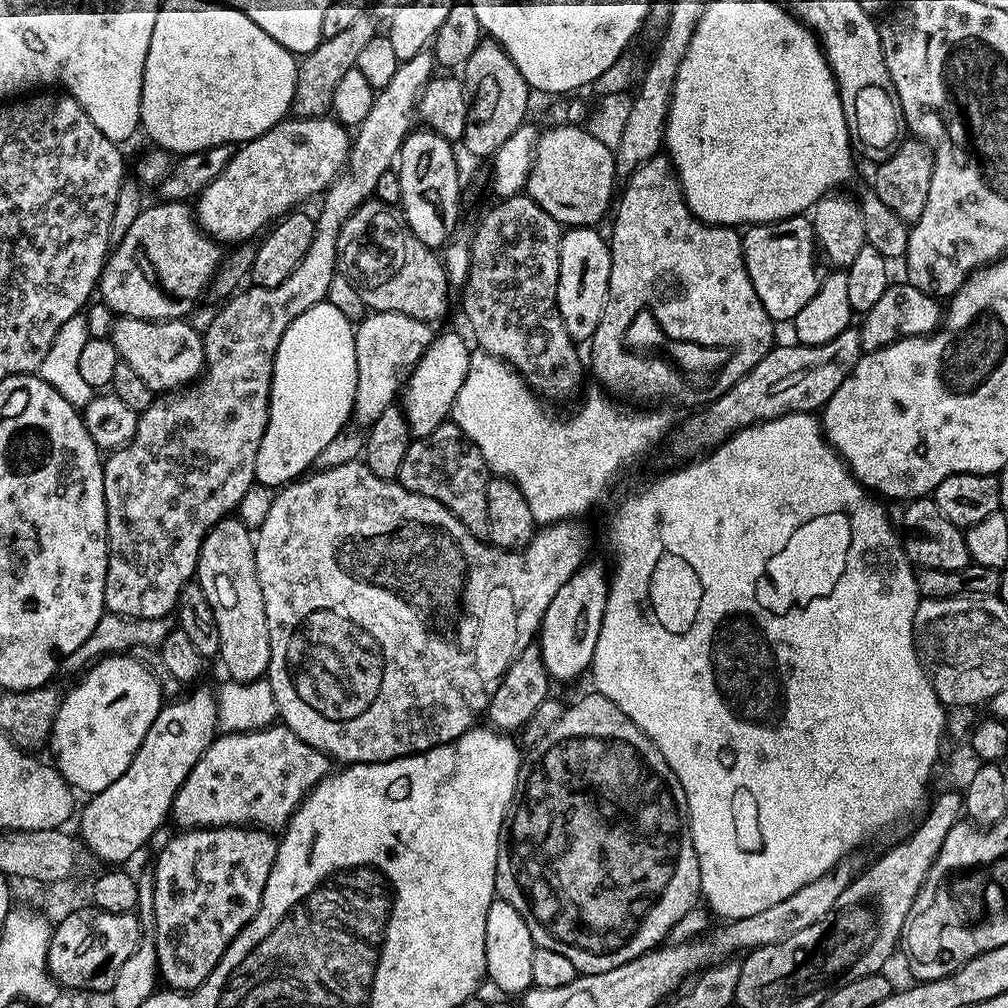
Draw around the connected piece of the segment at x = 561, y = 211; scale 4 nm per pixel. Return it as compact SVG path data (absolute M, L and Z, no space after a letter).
M557 123L549 127L539 133L526 195L561 226L587 228L599 225L599 220L609 215L618 192L614 152L579 123Z

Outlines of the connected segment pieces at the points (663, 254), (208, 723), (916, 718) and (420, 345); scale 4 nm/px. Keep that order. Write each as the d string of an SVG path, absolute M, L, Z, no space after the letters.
M661 154L654 157L650 162L639 164L634 170L634 174L627 177L625 186L618 196L618 203L614 208L612 220L612 236L610 235L610 247L612 249L612 269L610 270L610 286L608 287L608 301L606 302L606 310L602 310L602 322L598 322L598 330L592 335L590 347L592 347L592 372L601 380L599 383L613 397L621 398L625 396L628 400L651 401L653 397L650 395L650 388L644 386L644 378L634 378L632 368L628 368L628 364L632 362L632 354L626 352L626 346L622 348L624 342L624 328L630 322L634 312L648 312L652 316L652 320L658 326L658 332L662 334L662 338L666 342L674 342L674 344L688 344L688 346L696 346L702 350L710 350L710 352L718 352L716 356L712 354L710 362L700 362L696 366L668 366L668 378L664 378L664 398L676 399L680 404L700 404L696 406L707 406L713 400L717 400L722 394L726 394L730 390L730 386L734 386L741 378L749 372L754 366L758 366L758 362L762 362L762 358L767 352L773 348L776 336L774 322L770 318L770 314L766 314L766 310L762 306L762 302L758 298L758 294L754 290L754 282L750 282L750 274L746 270L746 262L744 261L744 246L742 236L735 227L721 226L718 224L705 224L703 220L699 220L697 216L692 214L688 209L688 204L684 200L684 191L680 189L680 180L676 176L676 167L672 165L671 159L667 155Z
M193 687L189 691L193 692L188 697L185 695L183 698L173 699L161 707L160 712L150 726L150 730L146 734L146 738L142 738L142 746L138 746L138 750L134 754L128 769L117 780L110 782L110 786L106 786L106 790L95 793L89 799L92 801L81 812L79 809L79 839L82 841L83 847L91 855L93 852L98 859L105 860L108 863L105 865L123 865L120 864L123 860L130 859L164 823L169 823L172 815L172 803L182 786L182 782L186 782L186 778L190 774L190 770L194 770L198 758L202 758L204 751L216 739L218 735L216 696L210 689L200 687Z
M791 412L773 420L763 420L761 424L739 428L733 436L723 440L707 454L685 464L688 464L685 468L676 468L673 472L658 477L653 484L646 485L641 492L626 497L617 506L616 513L608 524L608 548L616 555L616 573L611 573L610 576L606 614L602 618L602 630L598 630L598 646L594 646L590 677L592 676L593 682L596 683L595 691L599 695L610 698L610 702L614 702L614 706L618 706L618 710L622 710L622 714L626 714L626 718L634 722L634 726L642 729L650 738L650 742L658 746L658 750L662 750L662 758L666 758L670 770L674 770L678 782L682 782L688 807L688 829L698 858L700 894L703 903L715 915L717 912L718 915L725 916L723 918L725 921L731 922L750 918L750 914L758 914L774 906L774 902L782 902L782 898L790 898L790 894L802 890L802 886L822 878L822 874L826 874L838 861L852 854L863 840L870 839L875 832L880 832L883 828L898 823L903 816L910 815L923 802L924 791L932 780L932 767L936 764L936 755L940 752L940 739L944 736L946 708L934 694L928 675L920 665L920 657L916 654L914 614L918 610L922 597L920 588L916 585L914 565L904 552L901 537L897 533L896 536L892 533L892 524L888 521L887 510L879 504L881 501L873 493L857 482L839 452L828 443L828 437L822 431L821 421L813 413Z
M372 312L357 323L354 354L358 367L358 386L355 388L353 421L362 425L359 427L371 427L384 410L393 407L404 377L436 338L431 328L427 321L410 318L401 312Z

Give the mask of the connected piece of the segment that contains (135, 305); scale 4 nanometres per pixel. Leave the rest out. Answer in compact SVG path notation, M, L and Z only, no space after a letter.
M179 200L156 202L153 208L141 207L138 218L134 218L130 230L126 230L126 238L117 241L109 251L104 269L100 271L98 296L117 317L182 320L201 303L204 292L206 296L221 263L221 245L198 227L193 209L187 203Z

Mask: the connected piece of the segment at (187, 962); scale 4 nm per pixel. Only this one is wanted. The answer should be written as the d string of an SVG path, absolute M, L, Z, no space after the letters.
M237 826L234 828L192 828L189 830L180 830L175 833L177 836L161 850L156 856L156 872L151 873L152 885L154 886L154 922L156 923L156 957L160 967L158 976L161 981L164 980L169 989L174 992L193 992L218 966L222 954L234 942L234 938L243 928L252 921L254 914L260 909L260 895L266 886L266 878L270 878L270 870L274 866L276 857L277 837L271 831L255 826Z

